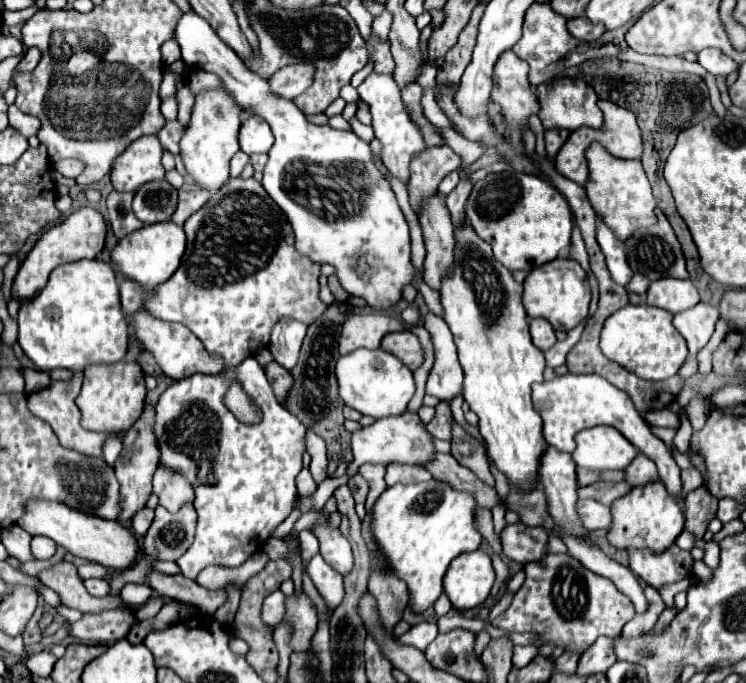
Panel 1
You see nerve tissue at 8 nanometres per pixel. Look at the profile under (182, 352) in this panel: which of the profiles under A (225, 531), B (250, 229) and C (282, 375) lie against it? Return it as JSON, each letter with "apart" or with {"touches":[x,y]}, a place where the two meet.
{"A":{"touches":[197,373]},"B":{"touches":[190,331]},"C":"apart"}

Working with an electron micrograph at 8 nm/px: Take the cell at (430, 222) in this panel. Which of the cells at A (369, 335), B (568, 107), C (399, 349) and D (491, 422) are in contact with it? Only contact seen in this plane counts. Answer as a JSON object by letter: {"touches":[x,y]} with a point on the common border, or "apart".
{"A":"apart","B":"apart","C":"apart","D":{"touches":[453,258]}}

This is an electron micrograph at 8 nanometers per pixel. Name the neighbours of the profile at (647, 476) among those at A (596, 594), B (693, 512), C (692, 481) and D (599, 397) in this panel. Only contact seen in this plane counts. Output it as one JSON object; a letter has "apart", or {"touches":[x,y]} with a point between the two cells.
{"A":"apart","B":"apart","C":"apart","D":{"touches":[653,462]}}

